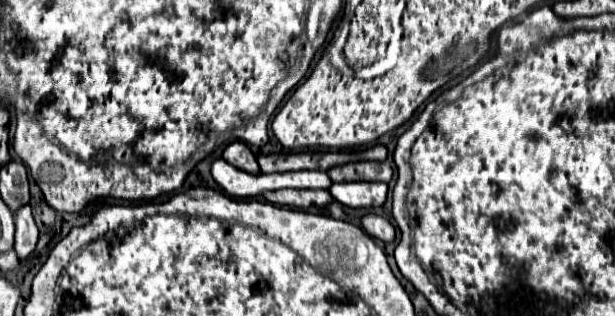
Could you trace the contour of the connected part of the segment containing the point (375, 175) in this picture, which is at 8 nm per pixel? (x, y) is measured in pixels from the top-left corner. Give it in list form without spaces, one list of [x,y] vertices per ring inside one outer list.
[[[355,162],[335,166],[327,174],[333,182],[389,182],[393,178],[393,170],[387,162]]]

